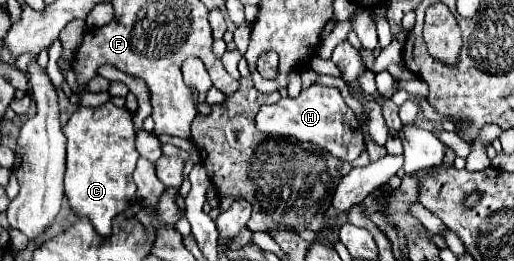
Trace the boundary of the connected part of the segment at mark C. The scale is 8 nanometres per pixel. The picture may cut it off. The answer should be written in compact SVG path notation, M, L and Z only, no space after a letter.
M111 101L99 107L79 107L63 127L67 137L65 195L73 211L89 217L99 235L111 233L111 221L135 199L133 169L139 159L131 115Z

